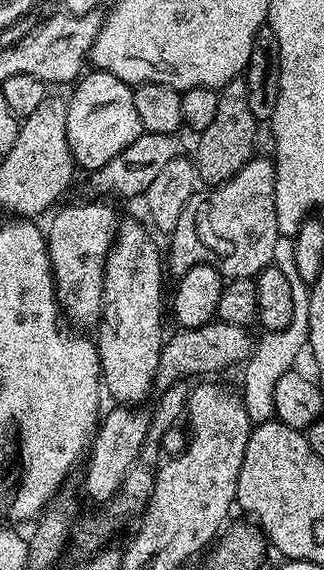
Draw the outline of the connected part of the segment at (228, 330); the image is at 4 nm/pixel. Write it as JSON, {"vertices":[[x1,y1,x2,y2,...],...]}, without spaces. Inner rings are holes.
{"vertices":[[219,319,205,323,204,326,181,328,180,330,177,330,176,334,174,334,171,338,169,336,162,344,160,360,158,362,157,369,156,369,156,377,154,378,155,390,160,393,166,393,171,385,175,384,178,381,189,380,189,379,191,379,190,377,192,377,194,375,202,375,202,376,198,376,198,377,208,377,208,376,211,376,208,374,216,373,216,372,218,372,222,369,226,369,232,365,238,364,237,366,239,366,239,365,245,364,245,362,247,361,247,359,249,358,249,356,252,352,253,346,254,346,254,339,253,339,253,336,250,337,250,335,249,335,250,333,251,332,247,328,240,327,240,326,232,326,230,323,226,323]]}

